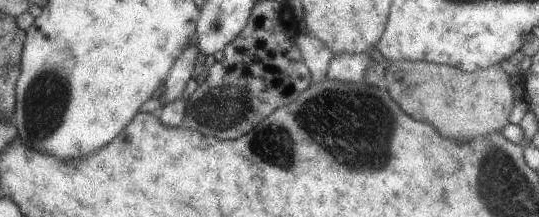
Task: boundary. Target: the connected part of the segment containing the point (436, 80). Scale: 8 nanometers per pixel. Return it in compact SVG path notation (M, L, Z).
M393 60L385 67L381 86L404 113L418 121L430 123L440 135L452 139L470 139L498 131L508 123L508 114L516 100L509 75L498 65L480 71L463 72L446 64Z

